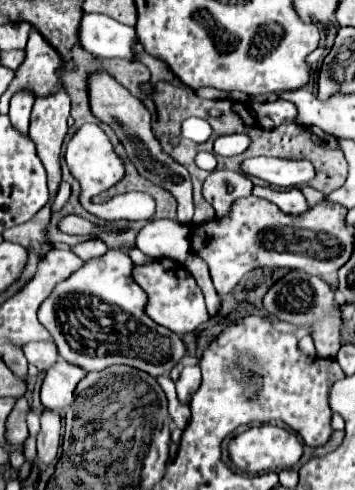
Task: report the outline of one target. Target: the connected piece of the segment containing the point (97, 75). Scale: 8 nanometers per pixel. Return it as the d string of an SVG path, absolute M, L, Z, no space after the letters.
M97 70L87 80L87 92L89 92L89 106L93 116L99 122L105 122L113 128L119 142L125 146L127 158L135 164L137 172L147 178L149 182L161 186L163 190L171 192L177 200L177 220L179 222L191 222L193 216L193 198L191 198L191 176L189 172L177 164L169 154L163 154L157 138L151 134L151 114L145 108L145 104L135 98L127 88L123 88L115 78L111 78L107 72Z

